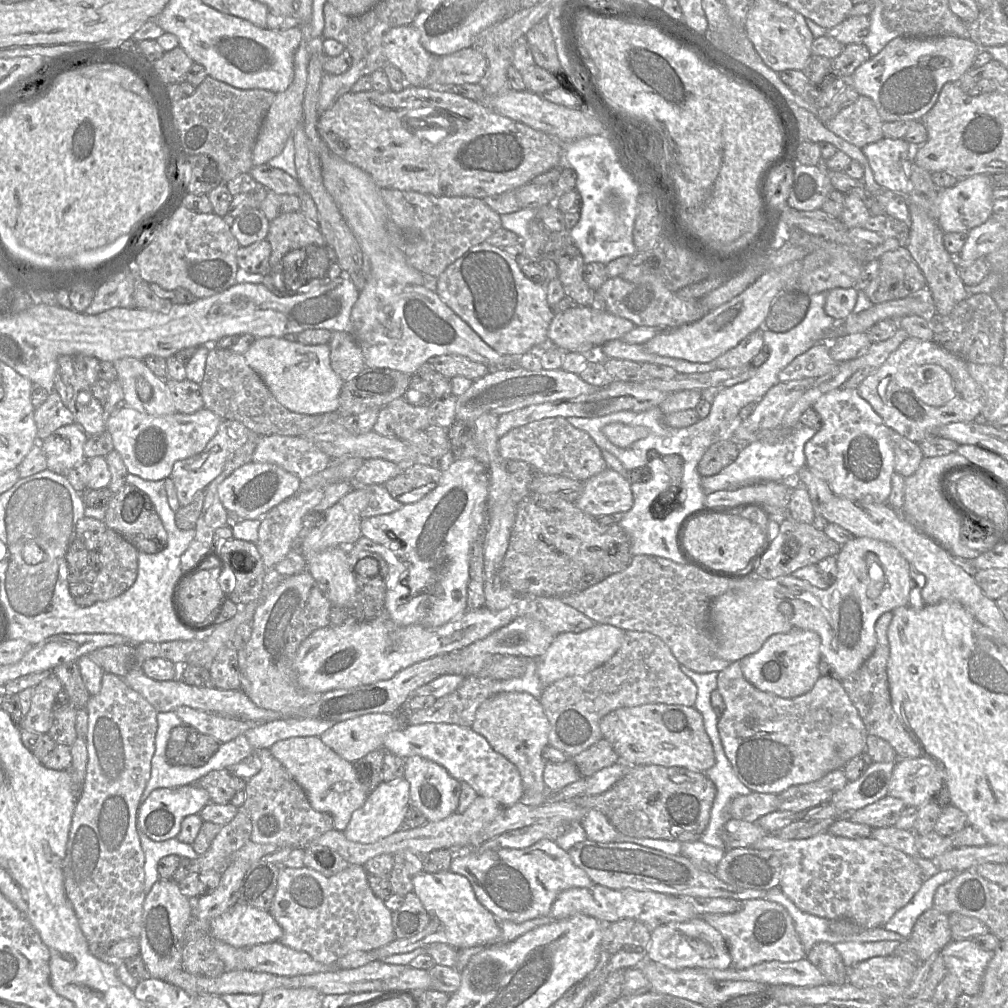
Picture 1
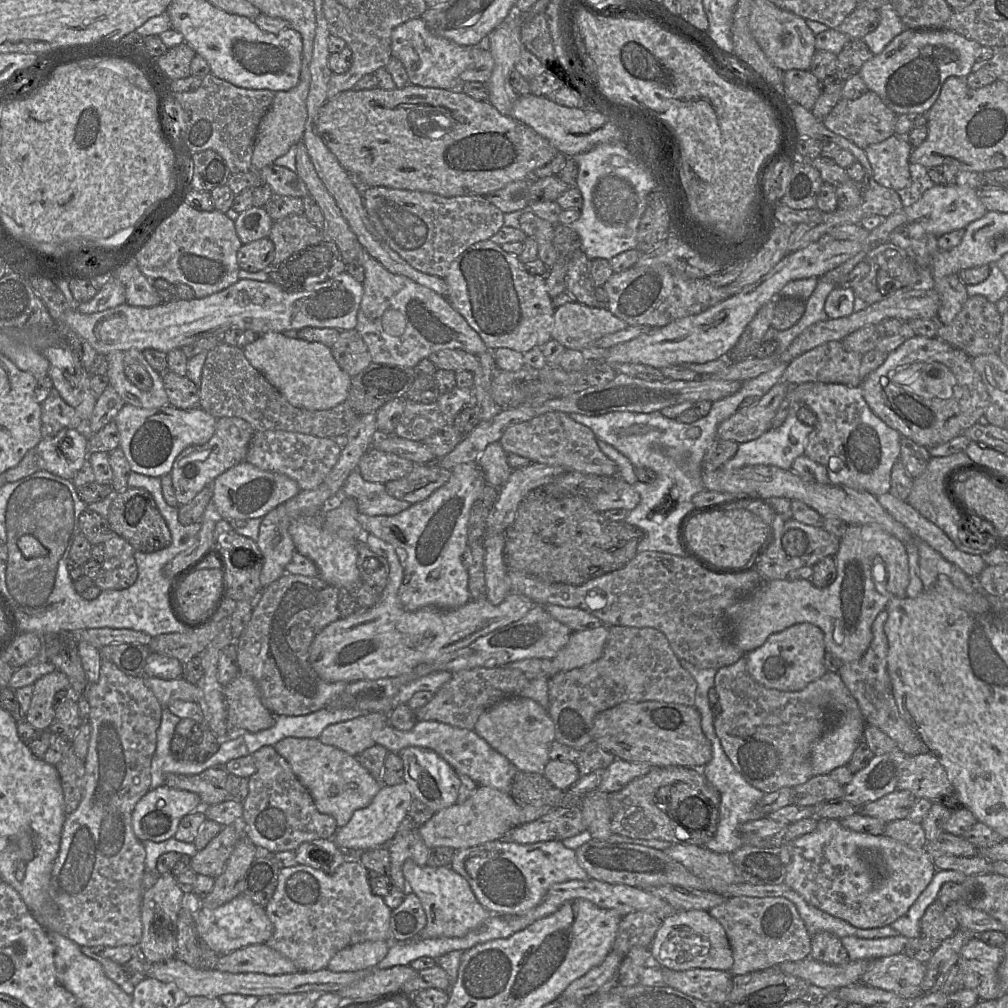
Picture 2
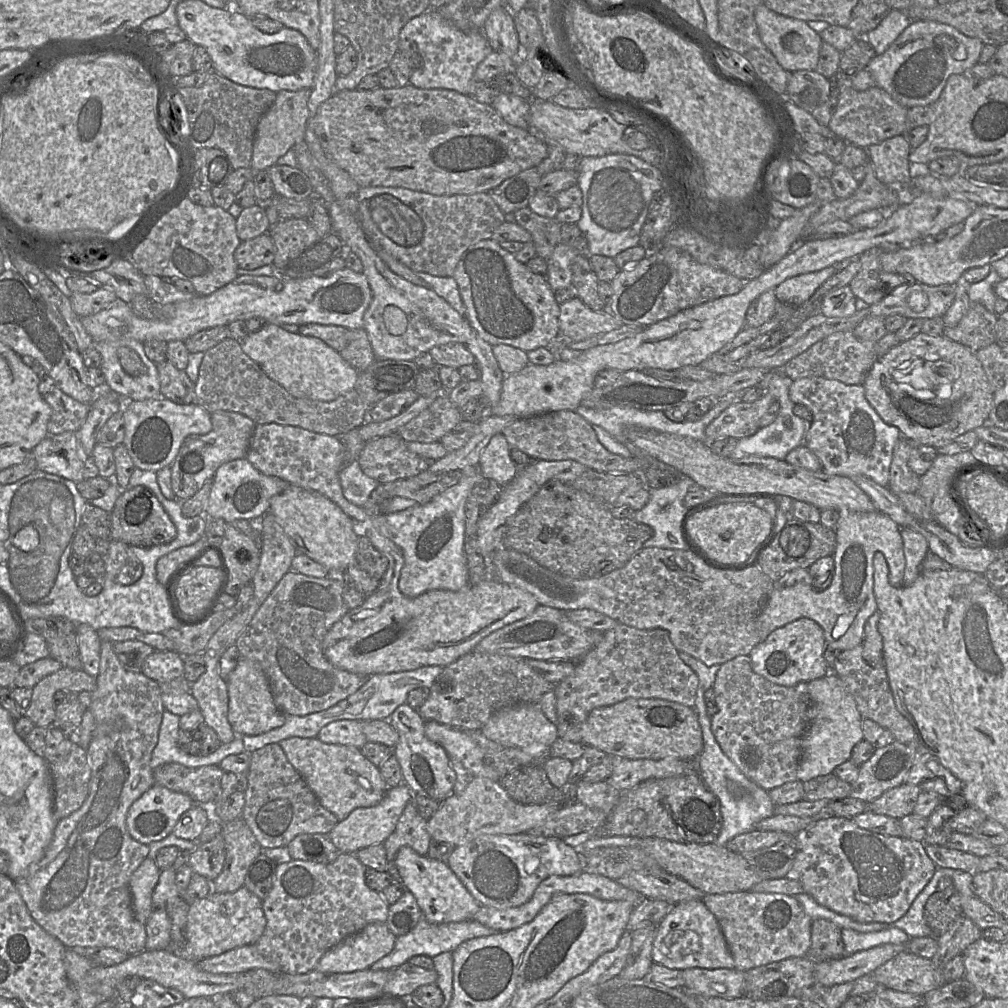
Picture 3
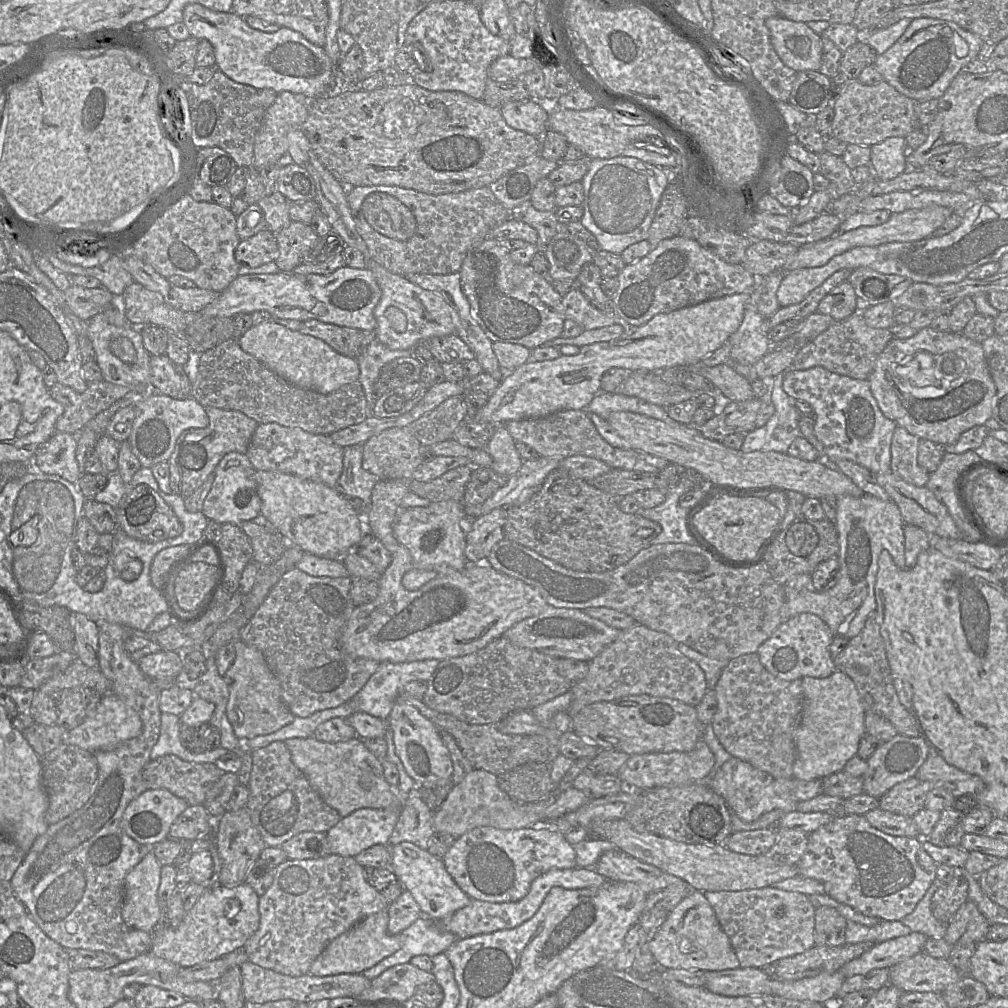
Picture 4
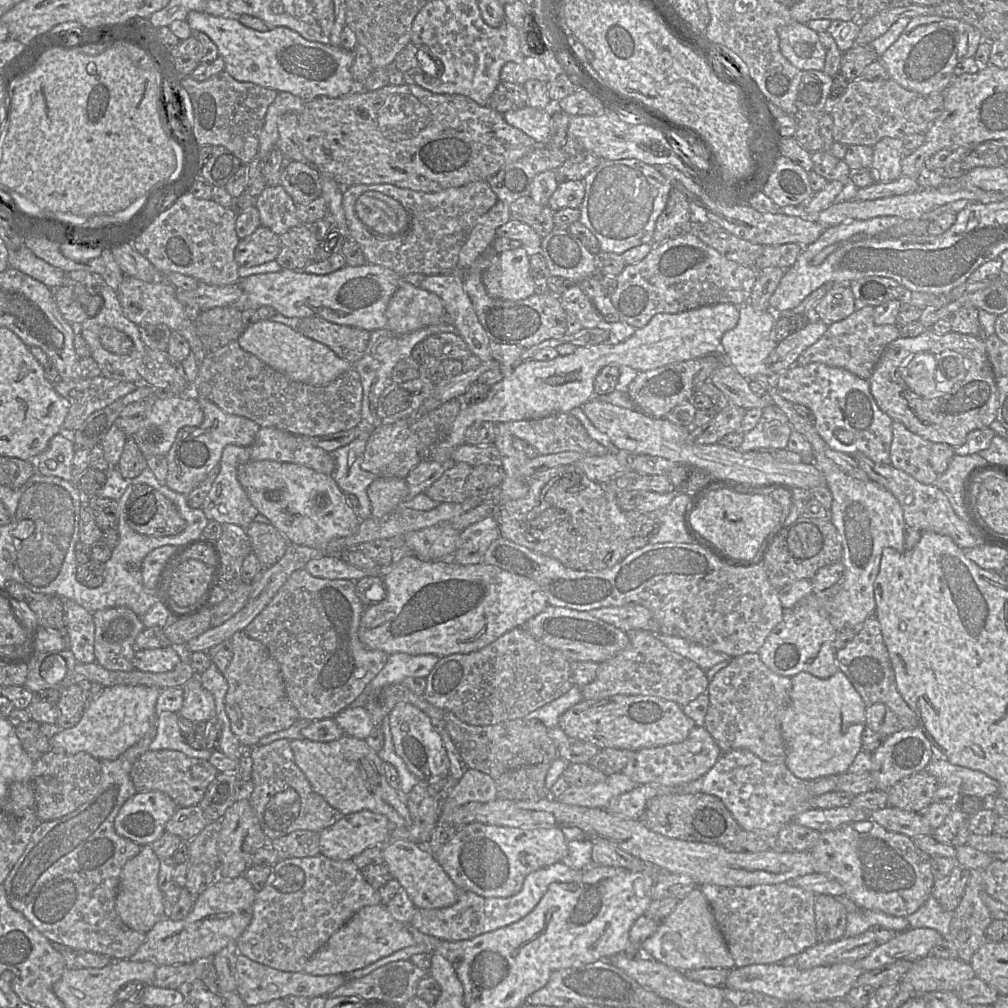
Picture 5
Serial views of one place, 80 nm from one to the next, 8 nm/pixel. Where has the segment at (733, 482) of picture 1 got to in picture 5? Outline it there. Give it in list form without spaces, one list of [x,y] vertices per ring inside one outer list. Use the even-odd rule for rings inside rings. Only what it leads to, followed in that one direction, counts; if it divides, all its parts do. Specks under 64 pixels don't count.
[[[775,404],[762,410],[757,425],[743,433],[739,449],[750,452],[759,449],[786,449],[793,427],[785,413]]]

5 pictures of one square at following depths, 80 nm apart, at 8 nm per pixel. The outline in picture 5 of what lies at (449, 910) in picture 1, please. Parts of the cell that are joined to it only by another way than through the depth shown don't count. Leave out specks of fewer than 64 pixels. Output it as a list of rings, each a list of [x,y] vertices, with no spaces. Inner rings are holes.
[[[403,839],[387,840],[382,845],[382,856],[383,864],[386,865],[393,878],[398,880],[415,907],[437,909],[449,907],[457,902],[460,889],[425,846]]]

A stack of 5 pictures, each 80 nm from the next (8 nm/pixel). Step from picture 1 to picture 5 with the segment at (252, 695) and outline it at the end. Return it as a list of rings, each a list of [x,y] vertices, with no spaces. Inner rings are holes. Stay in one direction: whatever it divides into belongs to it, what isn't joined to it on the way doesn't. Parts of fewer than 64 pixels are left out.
[[[305,568],[294,571],[266,607],[243,630],[263,643],[279,664],[286,694],[300,718],[334,718],[363,692],[384,667],[389,654],[366,647],[359,638],[359,625],[366,606],[355,592],[350,579],[327,579],[311,575]]]

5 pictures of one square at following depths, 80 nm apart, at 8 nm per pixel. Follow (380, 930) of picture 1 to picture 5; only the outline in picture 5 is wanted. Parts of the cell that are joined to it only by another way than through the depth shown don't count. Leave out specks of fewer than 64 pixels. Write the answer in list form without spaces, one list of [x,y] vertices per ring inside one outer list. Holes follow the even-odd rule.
[[[322,854],[279,860],[272,867],[264,888],[255,895],[252,921],[236,941],[238,952],[277,970],[301,972],[312,955],[361,908],[380,903],[378,890],[363,878],[352,860],[332,860]]]

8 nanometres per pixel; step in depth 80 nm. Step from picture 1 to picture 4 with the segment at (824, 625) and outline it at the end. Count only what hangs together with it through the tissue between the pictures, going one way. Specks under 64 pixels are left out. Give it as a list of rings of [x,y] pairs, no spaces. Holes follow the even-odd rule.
[[[869,494],[838,497],[834,523],[840,545],[837,556],[840,571],[836,585],[825,592],[802,590],[794,598],[785,600],[780,615],[784,622],[800,613],[813,613],[828,625],[834,637],[852,639],[861,633],[866,620],[875,615],[877,605],[874,588],[882,550],[890,553],[897,567],[905,568],[905,523],[892,500],[883,501]]]

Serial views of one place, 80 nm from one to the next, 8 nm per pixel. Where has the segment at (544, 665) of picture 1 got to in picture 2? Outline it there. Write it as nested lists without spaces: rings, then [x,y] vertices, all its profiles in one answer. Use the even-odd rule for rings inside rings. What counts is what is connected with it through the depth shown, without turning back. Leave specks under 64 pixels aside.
[[[606,625],[572,632],[567,644],[554,658],[549,659],[559,668],[559,672],[588,665],[602,656],[608,635],[609,627]]]

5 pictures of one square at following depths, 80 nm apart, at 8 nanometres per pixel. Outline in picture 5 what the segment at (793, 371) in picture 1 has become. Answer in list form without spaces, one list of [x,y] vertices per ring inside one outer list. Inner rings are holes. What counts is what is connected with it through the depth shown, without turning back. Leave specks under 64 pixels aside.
[[[866,305],[847,318],[833,322],[817,342],[802,352],[796,364],[803,366],[814,362],[823,363],[869,380],[887,345],[900,337],[898,324],[877,325],[873,313],[874,306]]]

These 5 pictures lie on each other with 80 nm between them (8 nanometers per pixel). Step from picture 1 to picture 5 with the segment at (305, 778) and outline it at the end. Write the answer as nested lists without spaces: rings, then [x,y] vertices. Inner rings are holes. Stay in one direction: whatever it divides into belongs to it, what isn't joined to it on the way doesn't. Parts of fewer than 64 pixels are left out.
[[[350,735],[331,742],[295,739],[290,741],[290,747],[295,764],[307,777],[312,790],[343,815],[369,810],[386,816],[392,827],[411,825],[405,796],[388,784],[382,768],[383,761],[364,739]]]

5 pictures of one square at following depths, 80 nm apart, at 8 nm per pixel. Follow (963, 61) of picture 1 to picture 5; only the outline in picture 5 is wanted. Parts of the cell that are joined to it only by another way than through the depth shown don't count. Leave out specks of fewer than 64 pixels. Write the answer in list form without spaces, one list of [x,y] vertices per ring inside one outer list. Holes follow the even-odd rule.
[[[920,15],[911,18],[898,39],[878,58],[887,69],[890,79],[927,97],[946,90],[955,77],[955,66],[974,57],[982,41],[982,33],[966,22],[941,16]]]

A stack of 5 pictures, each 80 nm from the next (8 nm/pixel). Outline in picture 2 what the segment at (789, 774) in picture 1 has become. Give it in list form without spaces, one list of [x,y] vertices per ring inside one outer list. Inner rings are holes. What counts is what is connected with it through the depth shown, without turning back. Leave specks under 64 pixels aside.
[[[745,656],[732,665],[718,669],[715,689],[722,712],[715,717],[714,728],[723,750],[735,770],[751,786],[765,794],[784,787],[793,788],[811,779],[814,776],[811,768],[812,746],[827,730],[832,717],[843,711],[860,709],[838,672],[827,671],[824,676],[810,682],[802,690],[781,691],[758,683],[748,672]]]

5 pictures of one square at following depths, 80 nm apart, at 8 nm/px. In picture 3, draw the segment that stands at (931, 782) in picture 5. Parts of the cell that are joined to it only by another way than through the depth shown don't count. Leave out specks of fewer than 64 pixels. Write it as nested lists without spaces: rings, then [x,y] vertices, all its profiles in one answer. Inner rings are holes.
[[[902,783],[868,803],[867,810],[901,819],[913,812],[921,793],[922,790],[918,786]]]

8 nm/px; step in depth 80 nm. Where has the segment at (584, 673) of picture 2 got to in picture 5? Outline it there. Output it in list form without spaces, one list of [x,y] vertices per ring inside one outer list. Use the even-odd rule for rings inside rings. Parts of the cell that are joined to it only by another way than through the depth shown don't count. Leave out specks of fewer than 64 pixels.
[[[650,631],[625,632],[629,633],[629,645],[614,657],[599,663],[596,678],[581,688],[583,699],[603,699],[617,694],[649,695],[685,706],[708,690],[707,673],[696,662],[669,649]]]

